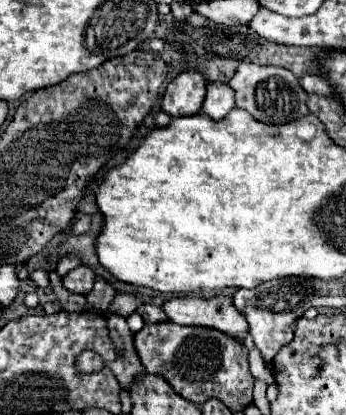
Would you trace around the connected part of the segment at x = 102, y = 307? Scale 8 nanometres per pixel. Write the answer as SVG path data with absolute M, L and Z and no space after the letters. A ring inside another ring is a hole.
M96 279L94 281L94 287L90 293L86 293L86 303L88 303L88 309L90 311L98 311L98 313L106 313L112 299L114 299L116 291L112 289L112 285L104 279Z

